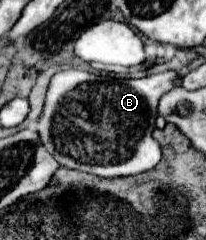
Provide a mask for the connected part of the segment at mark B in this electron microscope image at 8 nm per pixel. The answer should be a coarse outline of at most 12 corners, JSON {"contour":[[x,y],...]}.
{"contour":[[177,72],[51,78],[39,140],[103,178],[161,160],[151,136]]}

